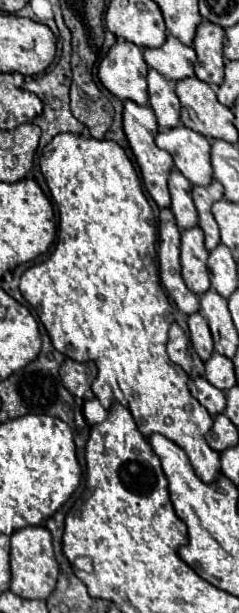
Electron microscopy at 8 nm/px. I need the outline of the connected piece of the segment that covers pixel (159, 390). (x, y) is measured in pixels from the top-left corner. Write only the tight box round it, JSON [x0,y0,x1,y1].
[19,132,219,482]

